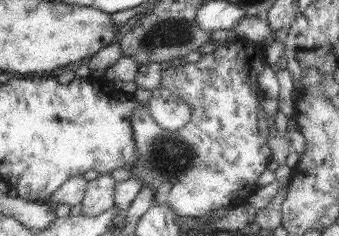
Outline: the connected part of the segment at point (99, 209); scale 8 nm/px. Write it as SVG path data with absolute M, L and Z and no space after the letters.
M98 174L88 180L81 202L81 213L84 215L98 215L113 207L113 191L116 182L110 174Z

